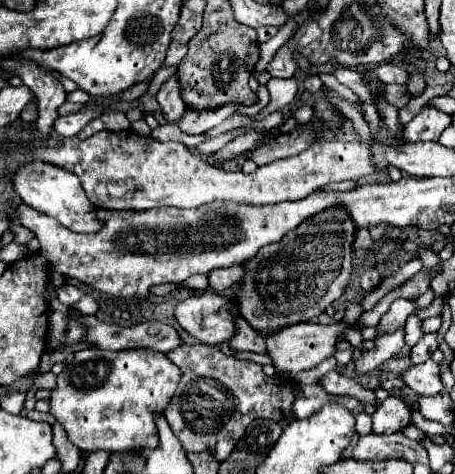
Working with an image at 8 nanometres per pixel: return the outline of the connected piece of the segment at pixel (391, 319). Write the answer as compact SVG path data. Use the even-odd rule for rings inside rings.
M431 288L420 295L418 299L410 301L399 298L393 301L389 310L381 317L379 324L375 327L367 327L361 330L363 339L373 340L380 332L390 333L405 325L410 313L427 308L433 301L435 295Z

